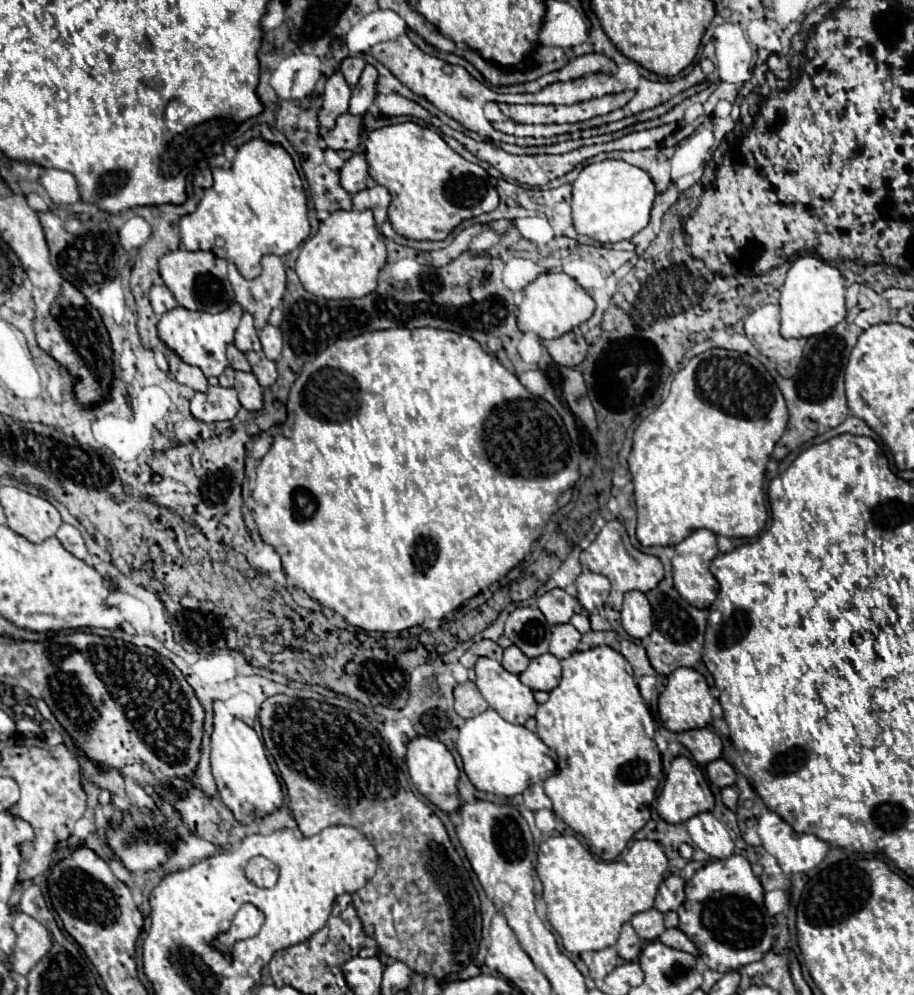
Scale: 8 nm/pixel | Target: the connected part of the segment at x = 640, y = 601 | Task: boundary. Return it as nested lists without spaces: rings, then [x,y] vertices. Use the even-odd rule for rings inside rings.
[[[627,591],[623,609],[621,609],[621,621],[623,621],[623,629],[631,637],[643,639],[651,633],[651,629],[653,629],[651,615],[653,615],[653,611],[651,611],[651,605],[649,605],[645,593]]]

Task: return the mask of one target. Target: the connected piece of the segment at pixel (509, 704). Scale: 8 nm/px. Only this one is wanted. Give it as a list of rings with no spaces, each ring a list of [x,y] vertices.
[[[479,657],[475,665],[477,687],[491,709],[495,709],[505,721],[523,725],[537,713],[537,701],[533,691],[525,687],[517,675],[505,671],[495,659]]]

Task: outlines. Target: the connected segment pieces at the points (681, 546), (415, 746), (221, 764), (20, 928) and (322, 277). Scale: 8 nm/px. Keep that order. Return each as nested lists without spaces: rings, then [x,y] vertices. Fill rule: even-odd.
[[[699,529],[693,531],[687,539],[683,539],[681,543],[675,545],[675,557],[673,557],[673,579],[675,579],[675,589],[679,591],[679,595],[683,595],[685,601],[689,601],[693,607],[699,609],[707,609],[719,591],[719,583],[717,579],[711,575],[709,565],[711,559],[719,553],[717,549],[717,535],[713,531],[707,529]]]
[[[415,737],[409,741],[407,745],[407,755],[405,755],[405,761],[407,761],[407,769],[409,769],[409,775],[411,775],[411,781],[415,783],[417,791],[427,797],[433,805],[437,805],[441,811],[445,813],[451,813],[451,811],[457,811],[461,799],[457,795],[457,779],[459,779],[459,769],[455,765],[455,759],[453,755],[447,751],[447,747],[435,739],[429,739],[429,737]]]
[[[213,701],[211,771],[223,803],[233,811],[237,821],[251,823],[265,813],[273,813],[281,805],[281,785],[267,761],[263,739],[259,739],[247,723],[231,715],[223,701]]]
[[[19,913],[15,917],[13,929],[17,933],[15,953],[13,953],[13,971],[27,975],[51,949],[51,933],[33,917]]]
[[[333,211],[321,221],[319,231],[309,237],[297,257],[297,275],[303,287],[325,299],[355,299],[377,289],[377,275],[387,259],[381,233],[375,227],[373,213],[367,211]]]

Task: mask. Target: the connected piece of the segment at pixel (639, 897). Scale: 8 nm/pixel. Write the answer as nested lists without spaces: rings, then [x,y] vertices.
[[[547,837],[539,847],[537,857],[537,875],[543,883],[543,899],[547,903],[547,917],[553,929],[561,935],[563,947],[569,953],[583,951],[601,951],[603,947],[613,947],[619,939],[623,923],[631,921],[633,915],[649,911],[653,907],[653,899],[659,883],[665,877],[669,867],[665,853],[655,841],[635,841],[627,848],[625,855],[617,861],[597,861],[575,837]]]

